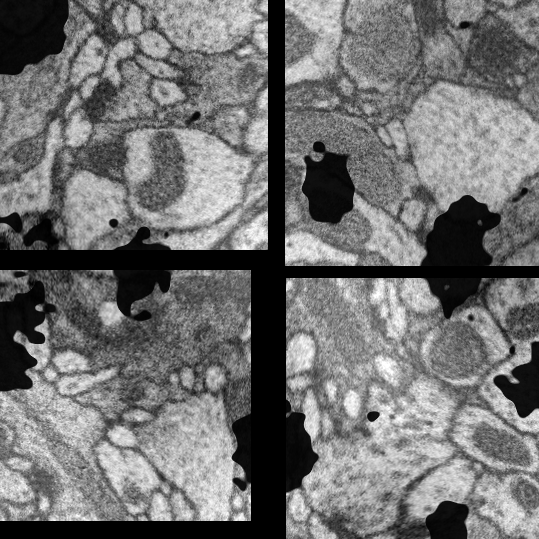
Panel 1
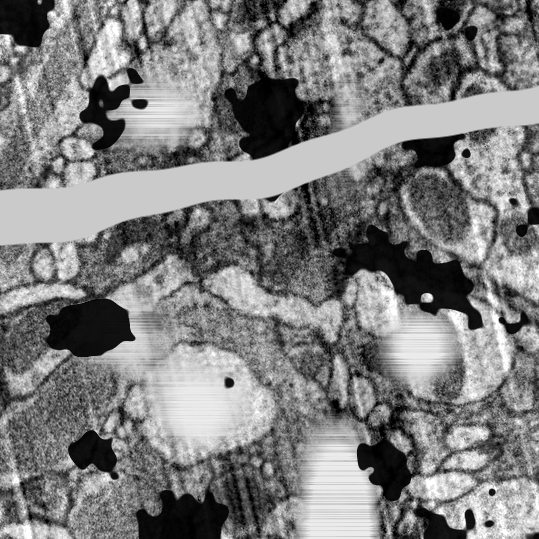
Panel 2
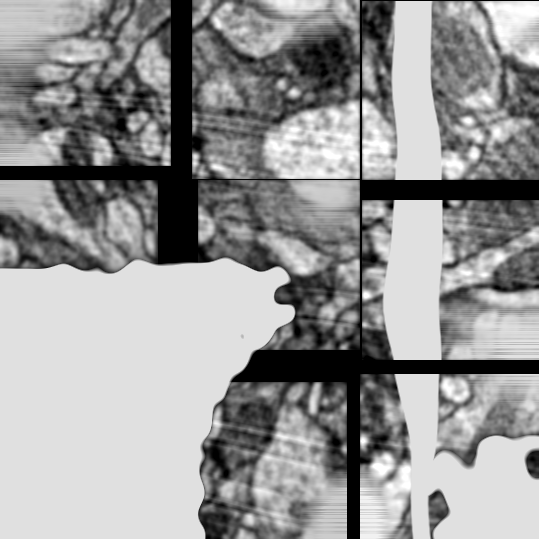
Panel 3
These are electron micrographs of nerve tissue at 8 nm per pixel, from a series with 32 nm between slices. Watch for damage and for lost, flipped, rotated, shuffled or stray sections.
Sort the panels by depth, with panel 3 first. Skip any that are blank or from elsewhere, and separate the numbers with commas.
3, 2, 1

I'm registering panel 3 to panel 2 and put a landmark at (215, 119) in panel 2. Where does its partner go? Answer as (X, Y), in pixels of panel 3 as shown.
(273, 416)

